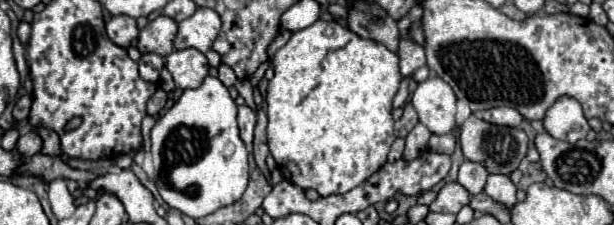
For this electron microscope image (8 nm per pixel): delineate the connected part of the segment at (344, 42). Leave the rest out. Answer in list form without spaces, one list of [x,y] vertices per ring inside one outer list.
[[[317,20],[313,26],[307,26],[303,30],[293,32],[293,36],[289,38],[289,42],[277,50],[277,54],[273,56],[273,70],[275,76],[273,80],[269,80],[267,86],[267,116],[269,116],[269,124],[267,124],[267,140],[269,140],[269,150],[271,156],[275,158],[281,174],[285,176],[285,180],[301,186],[303,190],[313,188],[319,192],[319,196],[331,196],[331,194],[345,194],[349,190],[353,190],[355,186],[363,184],[371,174],[375,174],[385,162],[387,162],[387,152],[395,140],[393,134],[393,96],[399,90],[399,82],[401,82],[401,72],[399,72],[399,58],[395,52],[387,50],[383,44],[379,42],[371,42],[371,40],[363,40],[359,38],[355,32],[343,28],[337,22],[323,22]]]

